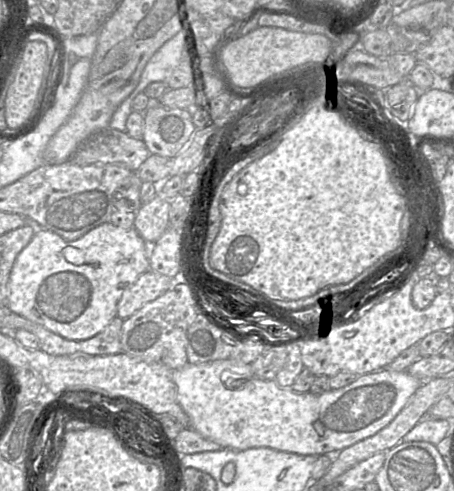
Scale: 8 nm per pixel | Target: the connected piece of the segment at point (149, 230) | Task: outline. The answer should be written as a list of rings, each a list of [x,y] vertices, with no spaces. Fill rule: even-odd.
[[[155,196],[136,212],[134,229],[147,244],[154,244],[168,228],[170,202]]]

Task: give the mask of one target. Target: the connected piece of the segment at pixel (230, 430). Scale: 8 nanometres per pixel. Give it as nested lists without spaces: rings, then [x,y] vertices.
[[[215,360],[201,364],[187,363],[173,371],[176,386],[176,401],[189,418],[189,426],[204,438],[223,449],[243,451],[250,448],[271,448],[280,452],[298,455],[320,456],[343,449],[375,435],[386,427],[407,405],[422,381],[407,371],[396,372],[382,369],[359,376],[356,381],[320,395],[311,392],[296,393],[291,388],[282,388],[274,380],[255,377],[251,364],[235,360]]]

